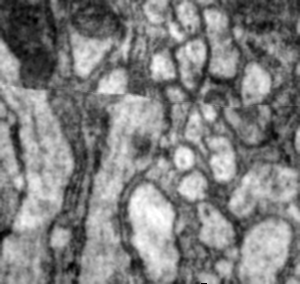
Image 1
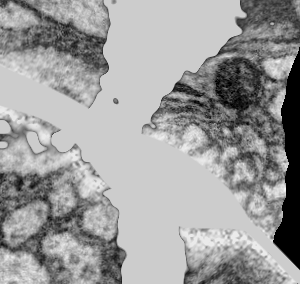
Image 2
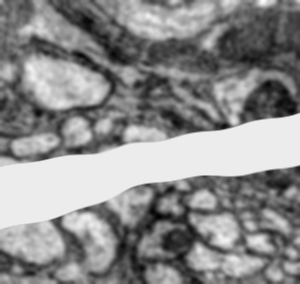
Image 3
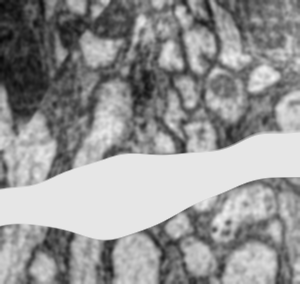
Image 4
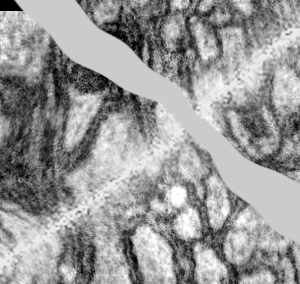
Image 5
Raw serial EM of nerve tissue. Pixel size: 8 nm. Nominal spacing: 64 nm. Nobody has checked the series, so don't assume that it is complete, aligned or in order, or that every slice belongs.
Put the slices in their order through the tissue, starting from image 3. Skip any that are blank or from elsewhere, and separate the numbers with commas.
3, 2, 4, 1, 5

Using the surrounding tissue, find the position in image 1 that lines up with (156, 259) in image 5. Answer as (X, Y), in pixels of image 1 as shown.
(152, 221)

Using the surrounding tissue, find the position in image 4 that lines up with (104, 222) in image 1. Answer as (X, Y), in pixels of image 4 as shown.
(88, 267)

